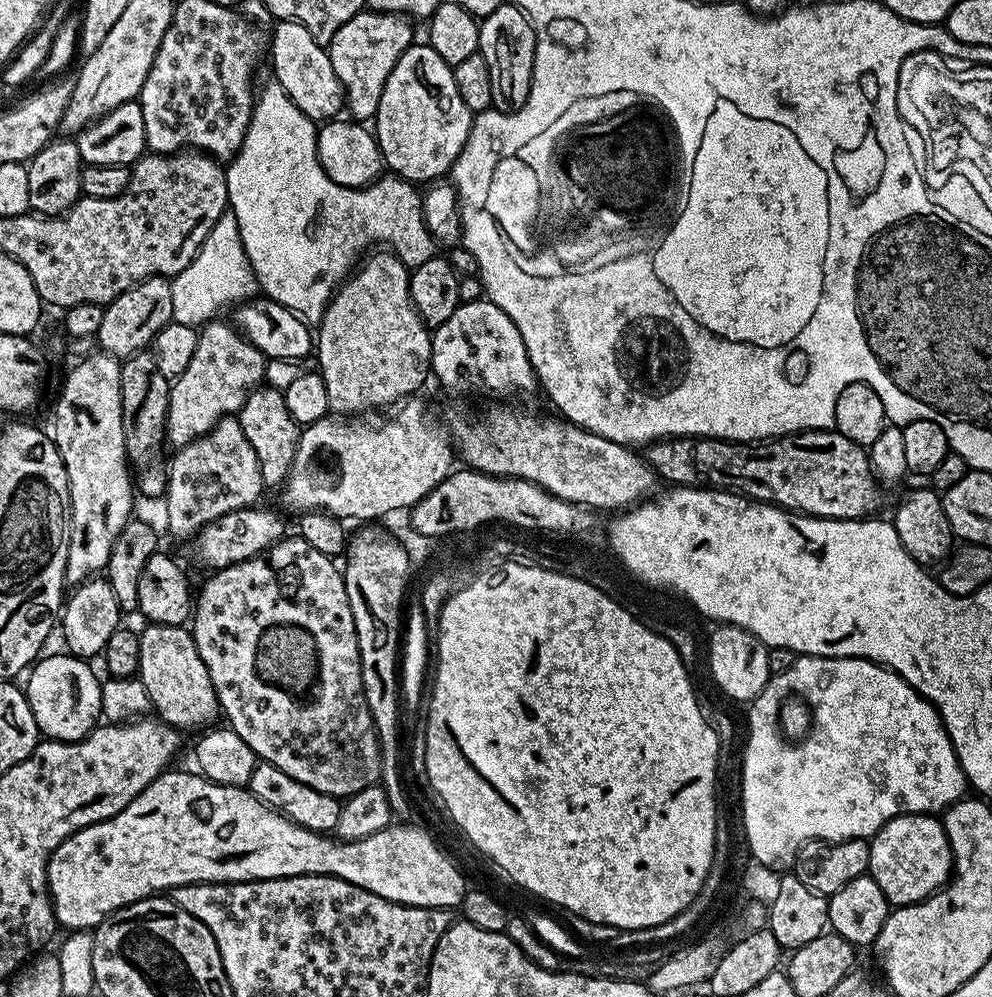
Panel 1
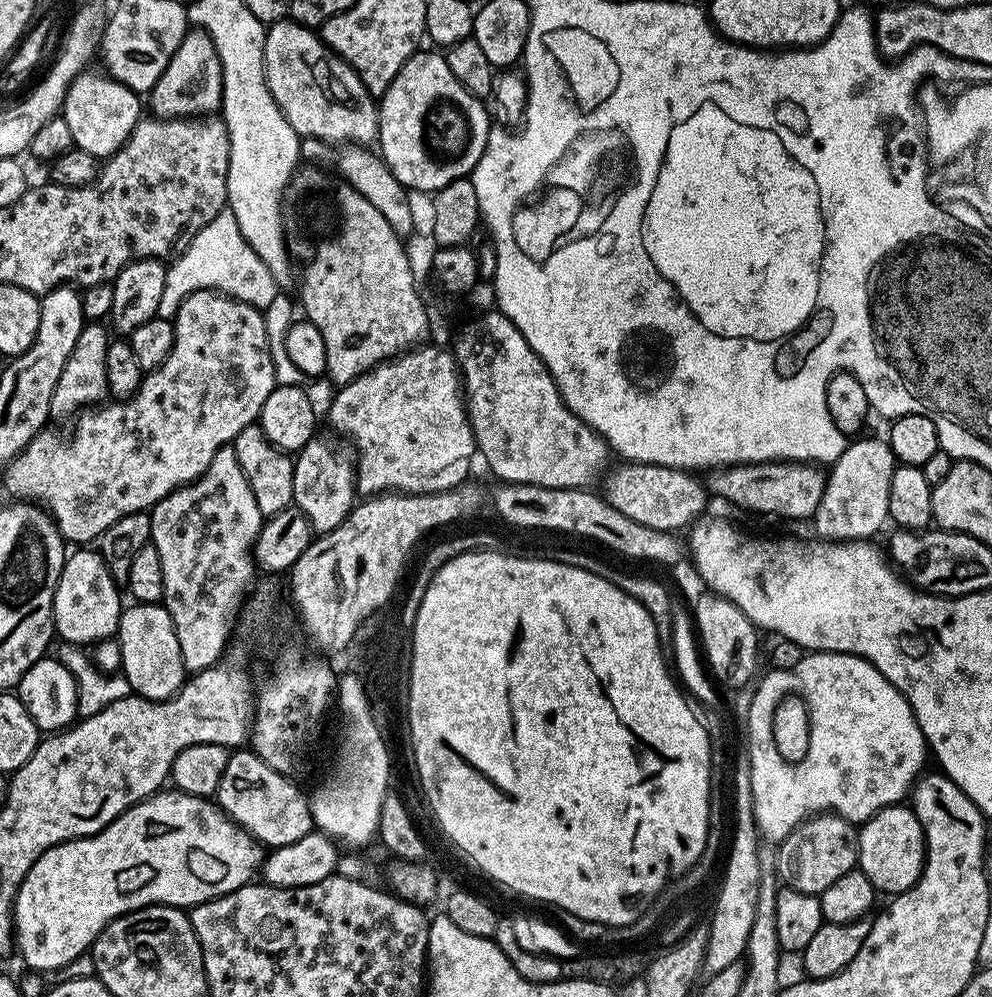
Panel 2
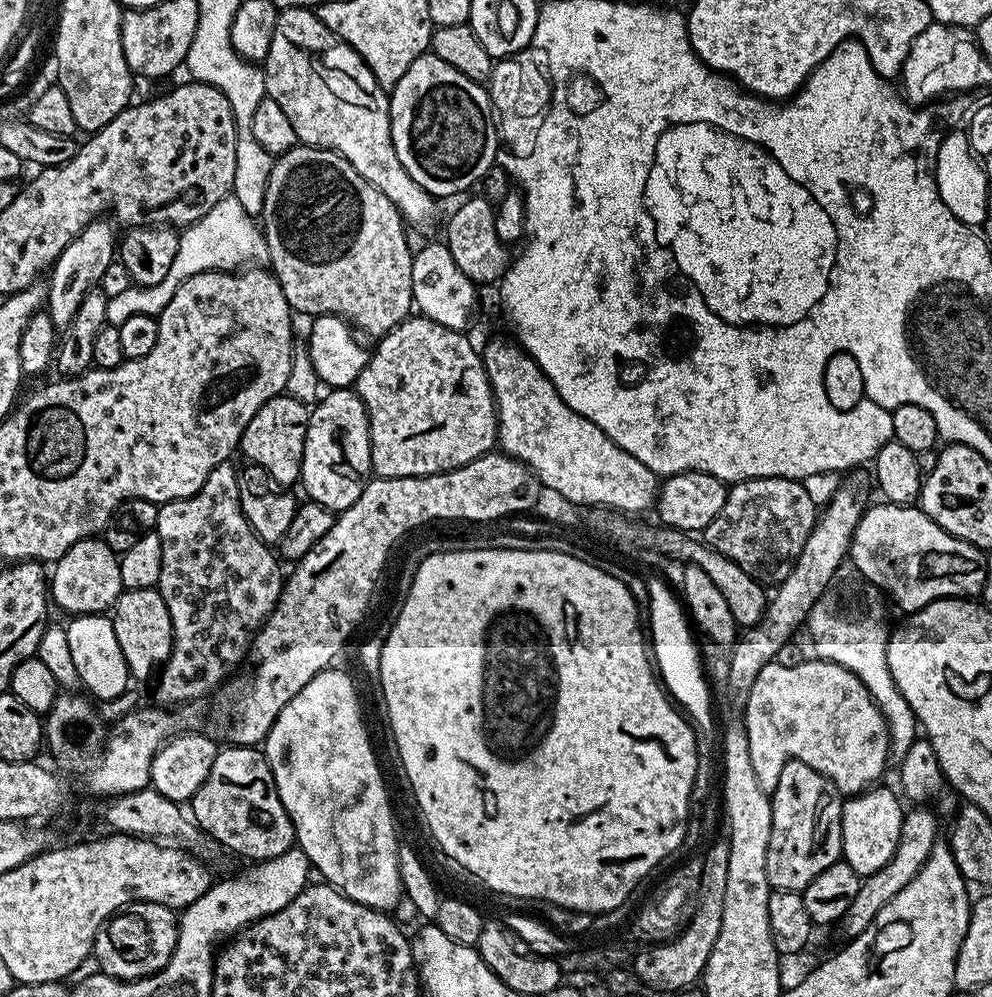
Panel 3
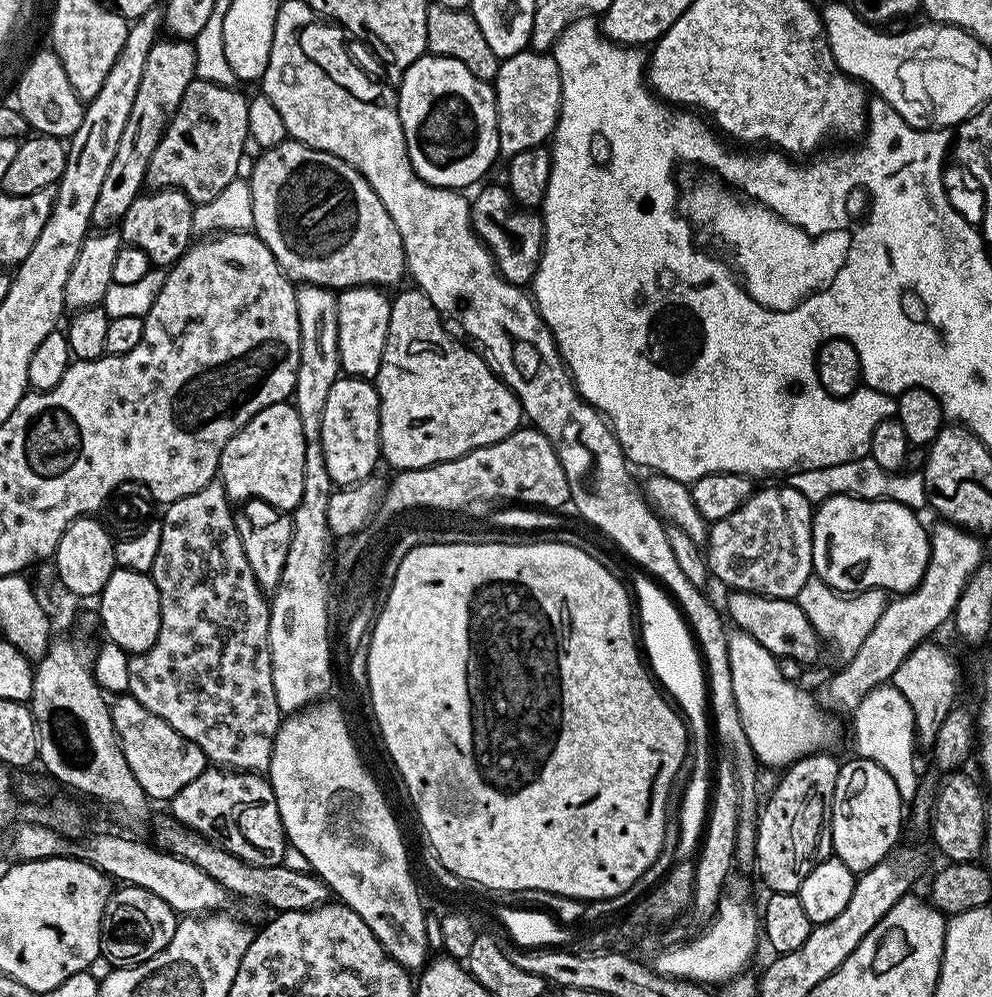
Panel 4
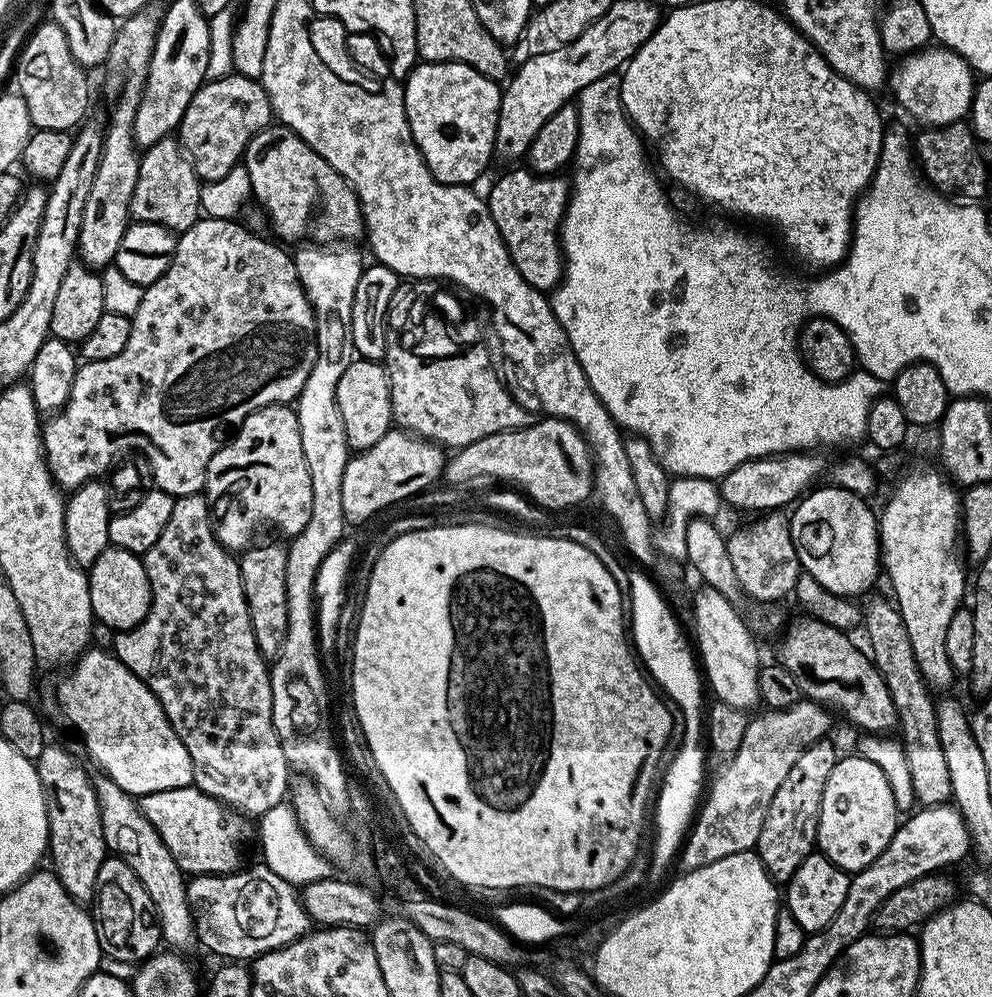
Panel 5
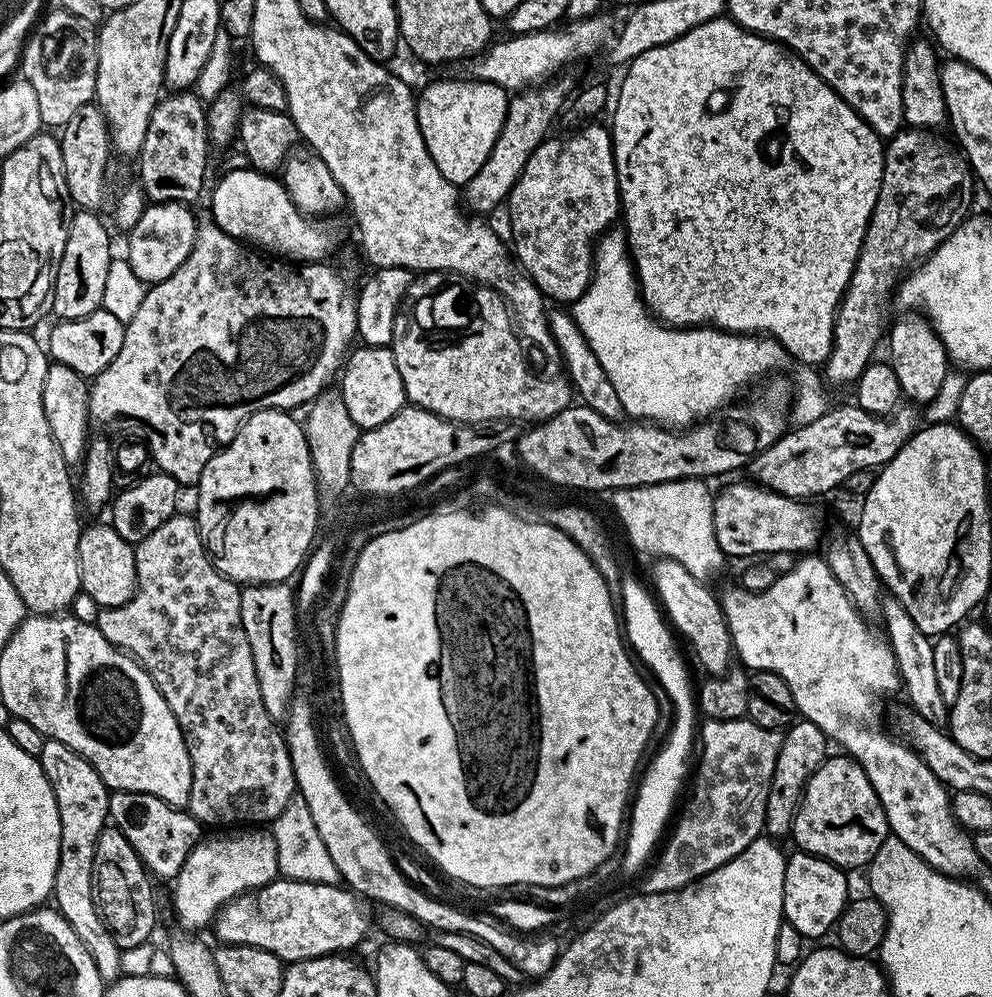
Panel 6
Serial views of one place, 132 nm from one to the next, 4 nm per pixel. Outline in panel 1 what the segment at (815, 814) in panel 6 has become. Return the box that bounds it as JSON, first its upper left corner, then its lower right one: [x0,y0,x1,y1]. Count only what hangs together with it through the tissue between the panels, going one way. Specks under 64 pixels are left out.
[868,815,952,905]

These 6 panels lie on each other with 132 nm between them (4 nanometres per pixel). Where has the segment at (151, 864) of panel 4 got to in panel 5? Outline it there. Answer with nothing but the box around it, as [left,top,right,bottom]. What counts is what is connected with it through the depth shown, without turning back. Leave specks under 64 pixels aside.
[188,866,310,962]

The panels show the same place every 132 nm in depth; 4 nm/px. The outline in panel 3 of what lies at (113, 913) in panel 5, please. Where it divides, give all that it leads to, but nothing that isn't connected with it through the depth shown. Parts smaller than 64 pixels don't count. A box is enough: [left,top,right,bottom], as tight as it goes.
[94,904,179,980]

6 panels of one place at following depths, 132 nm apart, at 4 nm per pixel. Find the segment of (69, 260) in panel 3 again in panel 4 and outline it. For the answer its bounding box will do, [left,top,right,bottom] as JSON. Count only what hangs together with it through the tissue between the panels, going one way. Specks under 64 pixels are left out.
[93,39,197,226]

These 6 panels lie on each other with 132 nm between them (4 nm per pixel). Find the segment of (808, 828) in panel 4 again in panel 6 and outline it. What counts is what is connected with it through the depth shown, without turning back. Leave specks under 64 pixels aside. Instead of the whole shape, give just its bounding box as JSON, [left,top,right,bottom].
[764,718,830,837]

